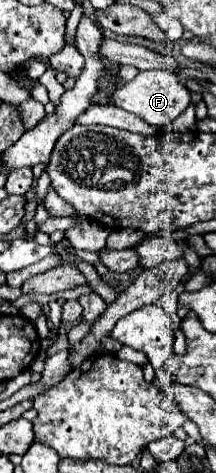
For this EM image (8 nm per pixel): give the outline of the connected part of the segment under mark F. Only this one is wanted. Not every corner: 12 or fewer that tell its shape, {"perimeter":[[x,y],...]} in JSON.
{"perimeter":[[163,69],[115,89],[113,105],[165,127],[191,93]]}

